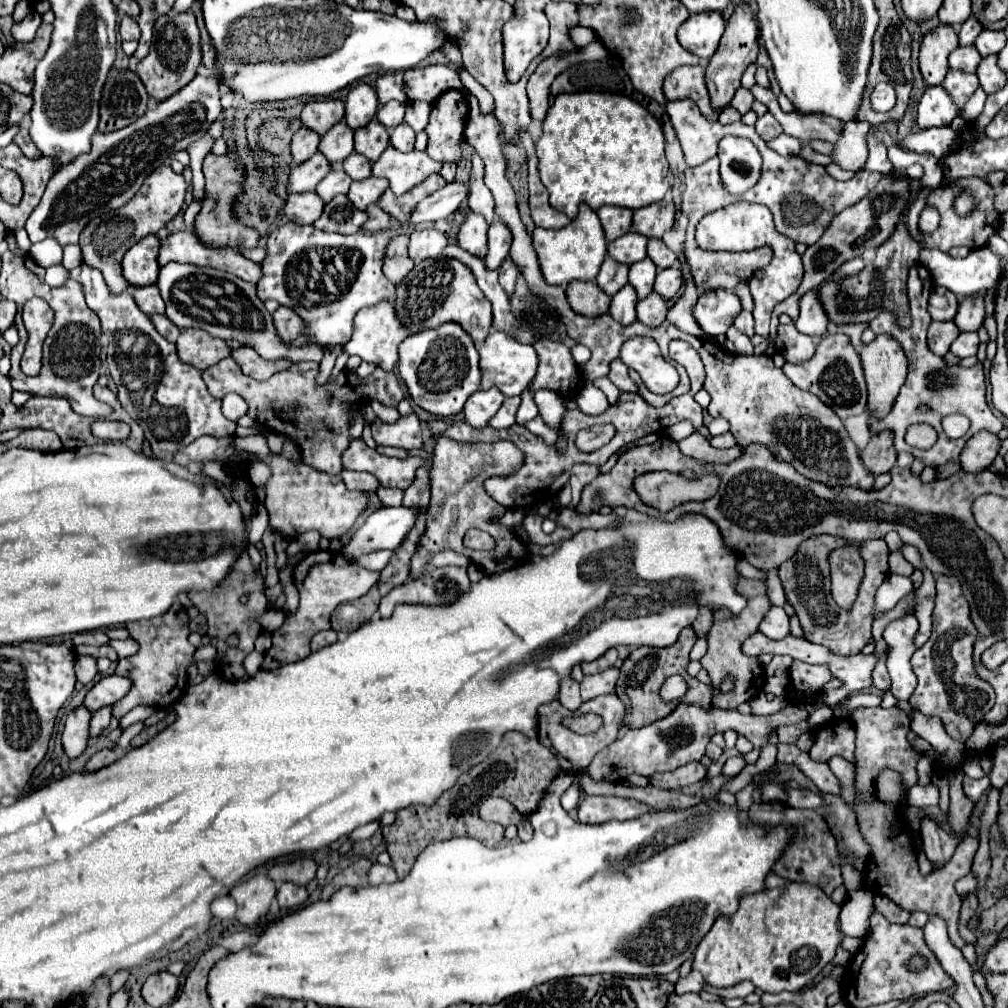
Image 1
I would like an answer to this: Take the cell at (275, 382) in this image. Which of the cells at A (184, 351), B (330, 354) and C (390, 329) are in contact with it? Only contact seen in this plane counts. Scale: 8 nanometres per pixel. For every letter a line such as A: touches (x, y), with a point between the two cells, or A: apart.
A: touches (216, 363)
B: touches (317, 375)
C: touches (337, 375)

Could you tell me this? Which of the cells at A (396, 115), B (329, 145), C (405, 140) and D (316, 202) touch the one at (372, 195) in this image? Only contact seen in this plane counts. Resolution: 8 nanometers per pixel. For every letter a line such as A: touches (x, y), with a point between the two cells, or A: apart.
A: apart
B: apart
C: apart
D: apart

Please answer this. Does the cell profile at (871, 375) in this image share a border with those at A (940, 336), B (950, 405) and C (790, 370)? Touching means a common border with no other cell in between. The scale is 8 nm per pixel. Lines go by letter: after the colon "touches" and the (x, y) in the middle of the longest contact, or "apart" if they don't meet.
A: apart
B: touches (905, 376)
C: touches (864, 378)

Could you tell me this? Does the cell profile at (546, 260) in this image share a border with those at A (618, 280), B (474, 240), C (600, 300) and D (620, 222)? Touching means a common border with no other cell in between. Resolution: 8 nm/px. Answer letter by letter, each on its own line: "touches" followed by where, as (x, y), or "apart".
A: touches (599, 267)
B: apart
C: touches (580, 280)
D: touches (602, 227)

